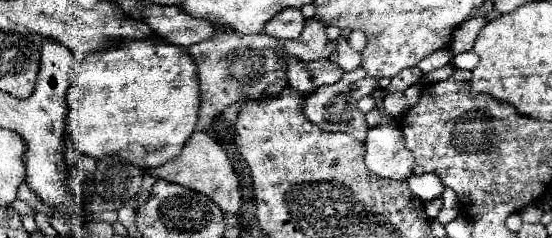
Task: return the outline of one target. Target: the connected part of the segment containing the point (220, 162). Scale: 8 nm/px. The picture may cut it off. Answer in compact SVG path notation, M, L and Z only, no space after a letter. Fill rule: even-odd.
M194 132L190 136L190 140L184 144L184 150L176 160L170 160L170 162L154 168L150 174L154 178L164 178L168 182L192 188L192 190L208 196L222 210L222 214L230 214L230 216L240 214L242 192L240 192L240 182L236 178L232 162L228 158L228 154L222 150L222 146L204 132Z

